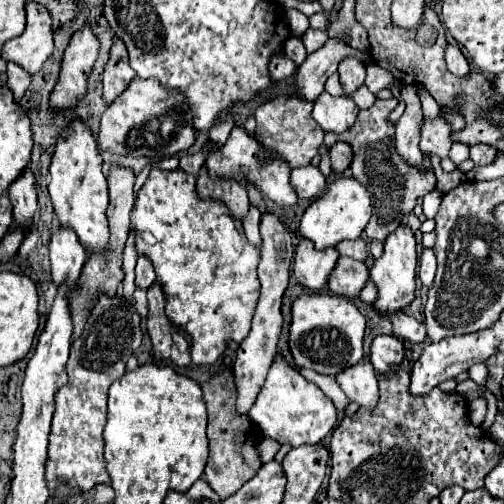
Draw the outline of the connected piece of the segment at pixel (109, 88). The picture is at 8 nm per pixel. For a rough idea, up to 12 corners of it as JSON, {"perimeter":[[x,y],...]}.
{"perimeter":[[114,41],[104,67],[104,101],[136,77],[124,41]]}

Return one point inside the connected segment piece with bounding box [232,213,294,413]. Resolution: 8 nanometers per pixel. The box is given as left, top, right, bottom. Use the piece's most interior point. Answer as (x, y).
(256, 354)

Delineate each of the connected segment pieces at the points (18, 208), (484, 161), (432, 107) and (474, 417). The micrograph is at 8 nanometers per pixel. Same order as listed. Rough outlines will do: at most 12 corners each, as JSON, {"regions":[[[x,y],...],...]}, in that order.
{"regions":[[[30,167],[10,185],[16,225],[32,229],[38,193]],[[490,145],[470,147],[474,165],[490,165],[498,157],[498,149]],[[418,93],[426,121],[434,121],[440,105],[430,93]],[[478,398],[469,403],[469,418],[480,426],[487,412],[486,402]]]}

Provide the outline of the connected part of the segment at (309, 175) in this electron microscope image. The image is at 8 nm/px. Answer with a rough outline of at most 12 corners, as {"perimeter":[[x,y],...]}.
{"perimeter":[[318,167],[292,171],[300,199],[320,197],[328,181]]}

